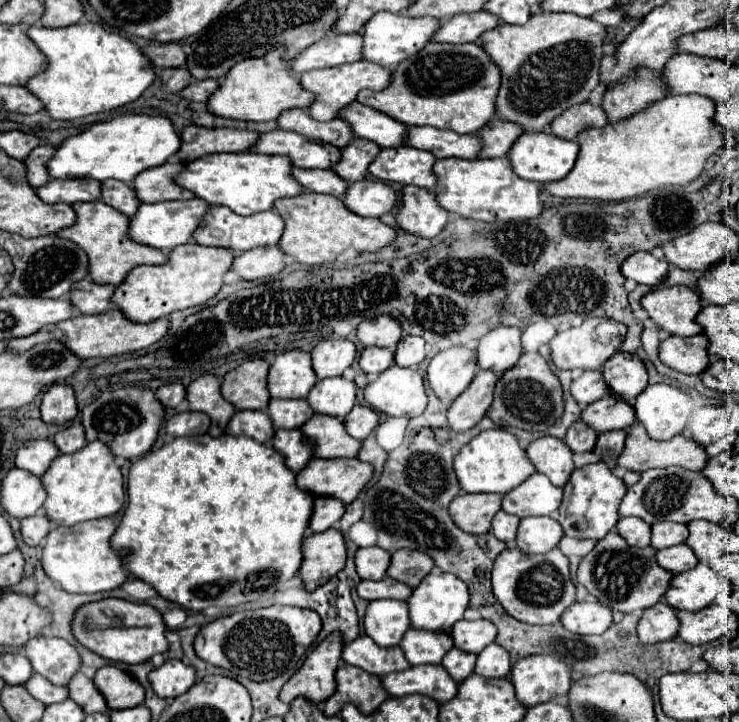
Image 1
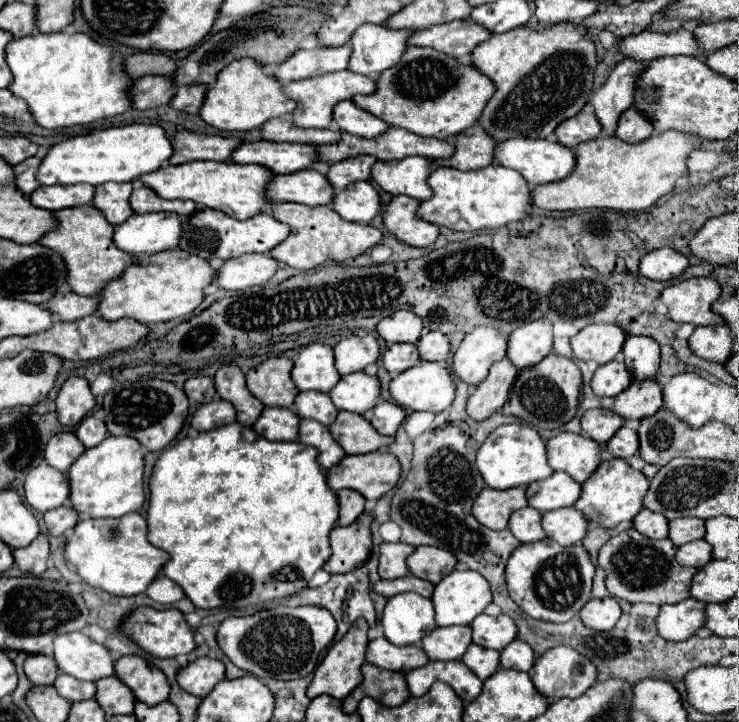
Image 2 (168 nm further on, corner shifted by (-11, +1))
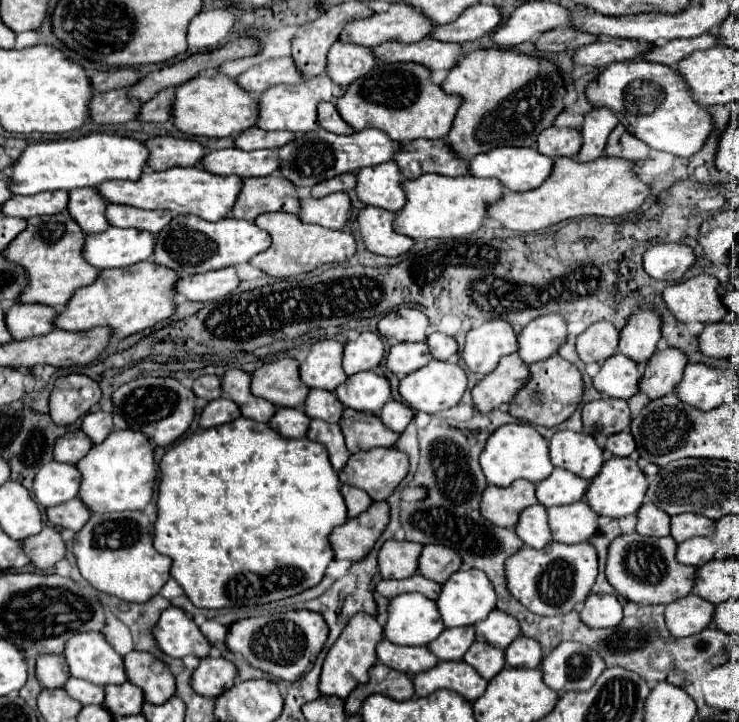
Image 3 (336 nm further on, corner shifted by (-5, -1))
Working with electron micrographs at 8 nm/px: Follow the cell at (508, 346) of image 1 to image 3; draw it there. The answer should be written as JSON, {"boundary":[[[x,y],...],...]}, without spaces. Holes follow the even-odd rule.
{"boundary":[[[542,315],[518,333],[518,355],[524,363],[536,363],[554,355],[566,341],[566,323],[560,315]]]}

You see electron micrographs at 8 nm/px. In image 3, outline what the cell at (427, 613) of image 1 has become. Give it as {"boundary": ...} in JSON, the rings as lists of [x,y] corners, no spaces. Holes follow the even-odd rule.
{"boundary":[[[456,571],[442,585],[436,607],[446,627],[474,625],[496,607],[496,593],[482,571]]]}

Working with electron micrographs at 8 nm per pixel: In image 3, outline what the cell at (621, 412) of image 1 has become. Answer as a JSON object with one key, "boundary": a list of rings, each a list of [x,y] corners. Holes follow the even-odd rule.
{"boundary":[[[672,347],[660,349],[646,363],[640,383],[640,393],[646,395],[650,401],[672,393],[678,381],[682,379],[684,365],[686,365],[686,355],[680,349]]]}

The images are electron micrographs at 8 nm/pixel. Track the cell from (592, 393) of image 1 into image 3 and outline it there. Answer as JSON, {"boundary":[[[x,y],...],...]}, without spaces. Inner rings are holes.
{"boundary":[[[616,351],[612,357],[608,357],[600,369],[600,373],[592,379],[594,387],[608,397],[618,399],[630,399],[638,393],[638,379],[640,379],[640,367],[620,351]]]}

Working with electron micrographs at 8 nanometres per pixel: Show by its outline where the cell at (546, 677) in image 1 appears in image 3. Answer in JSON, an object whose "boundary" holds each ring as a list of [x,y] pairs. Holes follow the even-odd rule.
{"boundary":[[[564,641],[540,663],[544,683],[556,691],[588,691],[600,673],[606,669],[596,651],[582,643]]]}

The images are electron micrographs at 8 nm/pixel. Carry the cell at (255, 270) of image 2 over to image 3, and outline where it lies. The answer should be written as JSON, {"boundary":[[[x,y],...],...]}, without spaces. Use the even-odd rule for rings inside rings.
{"boundary":[[[222,267],[222,271],[206,271],[202,275],[186,275],[178,281],[176,293],[184,293],[190,301],[214,301],[240,285],[236,267]]]}

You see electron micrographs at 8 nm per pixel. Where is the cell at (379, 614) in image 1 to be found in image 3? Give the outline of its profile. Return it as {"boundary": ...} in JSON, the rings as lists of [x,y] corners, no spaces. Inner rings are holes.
{"boundary":[[[420,593],[390,599],[384,637],[396,645],[428,645],[444,631],[436,603]]]}

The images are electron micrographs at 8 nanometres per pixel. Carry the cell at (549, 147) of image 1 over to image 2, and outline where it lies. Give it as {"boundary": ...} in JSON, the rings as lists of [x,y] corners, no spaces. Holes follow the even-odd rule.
{"boundary":[[[516,137],[516,139],[508,139],[508,141],[500,143],[500,145],[496,145],[494,163],[518,171],[530,185],[540,185],[540,183],[560,181],[566,175],[570,175],[574,165],[576,165],[576,157],[574,157],[572,149],[568,149],[568,147],[560,145],[560,143],[546,141],[546,139]]]}

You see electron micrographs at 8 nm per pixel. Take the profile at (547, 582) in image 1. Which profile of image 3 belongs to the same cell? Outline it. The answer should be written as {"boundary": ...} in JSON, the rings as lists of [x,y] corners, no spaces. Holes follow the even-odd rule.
{"boundary":[[[548,543],[544,549],[522,547],[510,559],[506,559],[506,583],[514,599],[518,599],[528,611],[542,617],[566,615],[582,603],[598,575],[598,555],[590,543],[562,545]]]}

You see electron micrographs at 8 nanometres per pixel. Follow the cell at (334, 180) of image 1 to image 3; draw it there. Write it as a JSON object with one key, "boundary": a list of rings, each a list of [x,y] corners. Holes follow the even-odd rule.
{"boundary":[[[280,175],[254,177],[244,181],[230,215],[246,221],[254,221],[258,215],[268,211],[286,211],[298,215],[298,203],[298,189],[290,181],[280,179]]]}

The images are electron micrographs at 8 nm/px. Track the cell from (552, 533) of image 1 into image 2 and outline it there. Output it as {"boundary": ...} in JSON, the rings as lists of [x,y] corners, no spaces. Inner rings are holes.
{"boundary":[[[564,507],[564,509],[554,509],[544,513],[542,527],[552,541],[558,541],[560,545],[568,547],[584,539],[588,529],[588,519],[584,517],[582,511],[574,507]]]}

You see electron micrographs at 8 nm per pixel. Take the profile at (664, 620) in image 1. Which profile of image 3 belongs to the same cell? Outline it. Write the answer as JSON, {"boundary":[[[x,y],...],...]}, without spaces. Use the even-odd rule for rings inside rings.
{"boundary":[[[690,593],[688,597],[682,597],[666,605],[666,611],[664,611],[666,629],[674,637],[696,635],[708,627],[708,623],[712,621],[712,613],[714,613],[712,603]]]}

